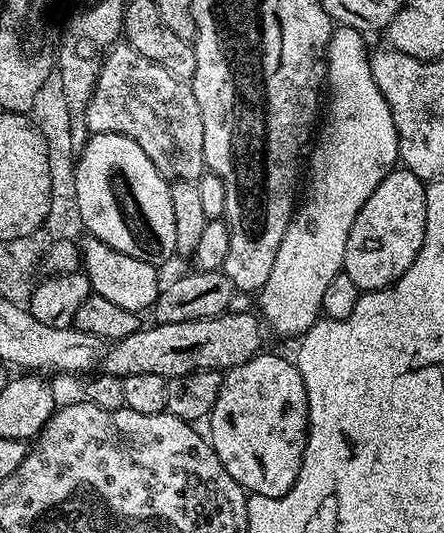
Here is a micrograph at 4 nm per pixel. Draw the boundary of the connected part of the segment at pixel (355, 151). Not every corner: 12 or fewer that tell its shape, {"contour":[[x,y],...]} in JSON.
{"contour":[[337,24],[308,194],[258,313],[321,320],[346,239],[400,161],[365,34]]}

